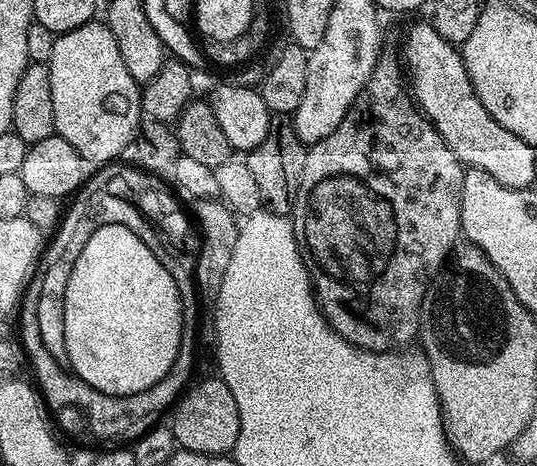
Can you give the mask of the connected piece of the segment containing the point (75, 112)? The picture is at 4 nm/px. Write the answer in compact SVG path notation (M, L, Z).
M98 19L77 26L68 32L60 32L53 42L51 55L51 85L53 86L53 118L55 131L88 165L107 166L110 160L119 160L125 146L134 140L141 123L141 88L135 83L133 74L125 70L121 50L117 50L117 38L107 29L106 23Z

